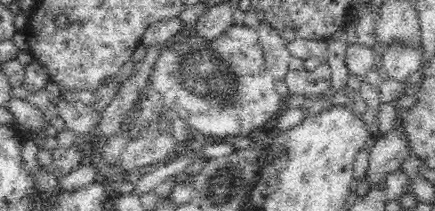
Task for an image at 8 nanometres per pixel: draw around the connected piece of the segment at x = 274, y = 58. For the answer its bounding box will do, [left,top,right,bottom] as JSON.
[256,20,294,80]

